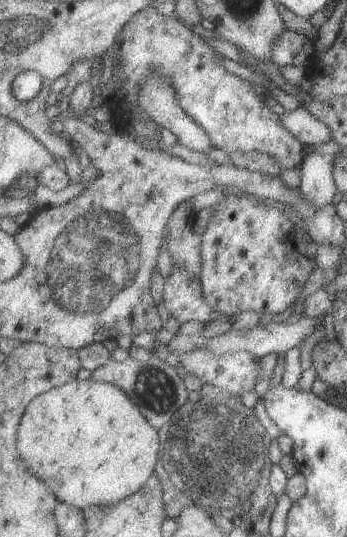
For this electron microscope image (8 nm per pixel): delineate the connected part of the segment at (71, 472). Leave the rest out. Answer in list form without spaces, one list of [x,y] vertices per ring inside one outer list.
[[[91,378],[70,382],[38,396],[26,412],[20,438],[20,450],[28,466],[52,486],[60,500],[83,509],[112,506],[136,494],[156,473],[164,446],[161,430],[146,418],[139,403],[121,386]]]

